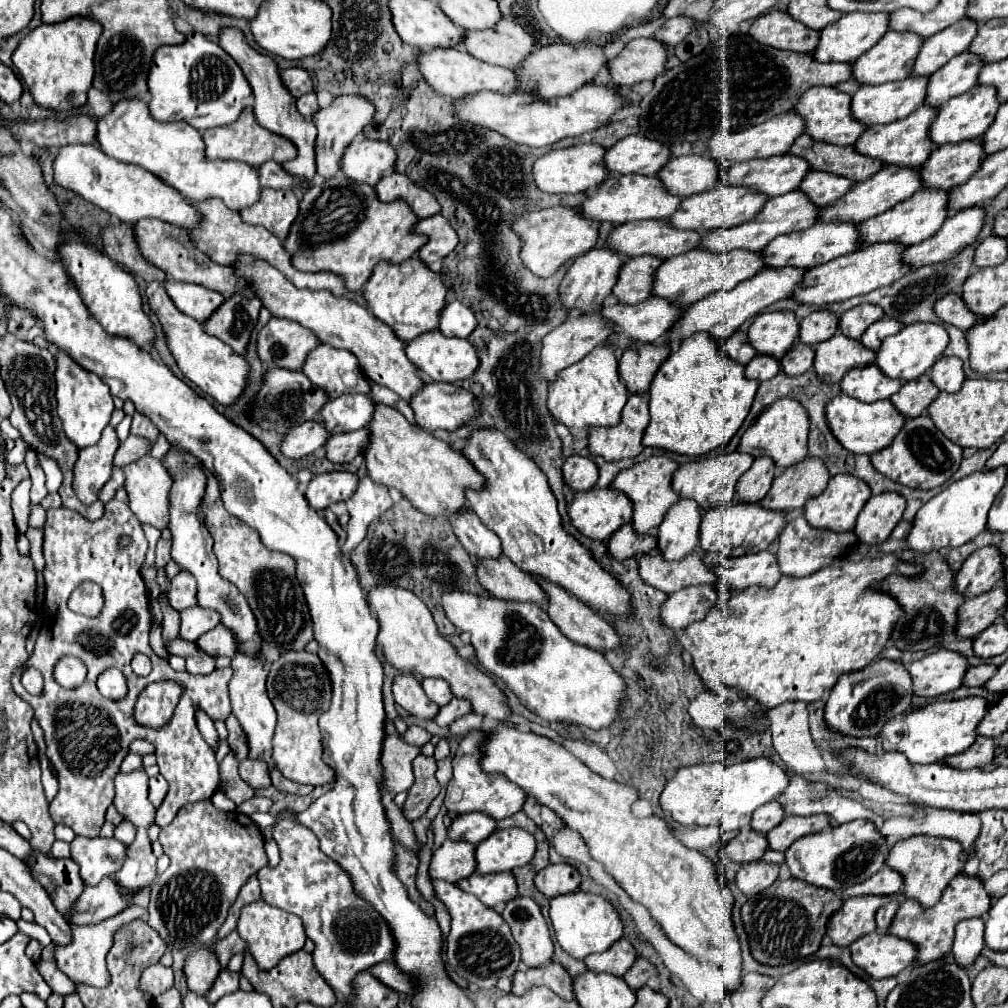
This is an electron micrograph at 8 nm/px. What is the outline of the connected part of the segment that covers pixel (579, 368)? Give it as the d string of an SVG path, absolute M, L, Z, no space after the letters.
M597 346L581 362L561 372L561 378L551 386L547 408L553 418L567 428L587 430L593 426L617 426L617 422L621 422L621 410L627 396L625 384L621 384L617 374L617 358L613 350L609 350L609 346Z

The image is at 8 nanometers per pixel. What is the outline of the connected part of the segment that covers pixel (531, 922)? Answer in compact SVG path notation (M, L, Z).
M513 898L501 912L509 924L515 942L521 948L521 962L529 968L543 966L553 956L553 940L549 926L531 898Z

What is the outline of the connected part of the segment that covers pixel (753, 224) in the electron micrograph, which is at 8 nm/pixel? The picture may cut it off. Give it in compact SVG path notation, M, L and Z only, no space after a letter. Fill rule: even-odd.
M793 190L789 194L777 196L777 198L769 198L763 206L763 210L757 214L757 218L743 222L735 228L729 230L711 230L707 232L701 242L699 248L707 250L707 252L731 252L735 248L743 248L743 250L753 250L753 252L761 252L773 238L781 236L781 234L791 234L797 230L805 230L811 224L815 224L819 220L819 208L809 204L809 198L805 198L805 194L801 194L799 190Z

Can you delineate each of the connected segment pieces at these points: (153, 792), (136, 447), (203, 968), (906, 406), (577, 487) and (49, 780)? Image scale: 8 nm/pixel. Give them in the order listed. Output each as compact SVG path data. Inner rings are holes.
M161 774L149 778L149 800L151 800L151 804L155 808L161 806L165 794L167 794L167 782L165 782L165 778Z
M129 436L125 442L119 444L119 450L115 452L113 466L123 468L123 466L139 460L141 456L149 454L149 450L151 450L151 444L149 442L145 442L143 438L137 438L137 436Z
M203 946L187 956L183 972L187 976L187 986L197 994L205 994L221 972L221 964L213 950Z
M929 376L915 378L911 382L905 382L897 394L893 394L889 400L893 406L907 418L919 416L935 398L939 390L929 382Z
M569 456L563 466L563 482L565 486L569 486L573 492L587 492L595 486L597 482L597 466L591 458L583 458L583 456Z
M41 758L41 760L43 760L43 764L41 764L41 770L43 770L43 788L45 788L47 800L51 802L55 798L55 794L57 794L57 778L53 774L53 768L45 764L47 758Z

